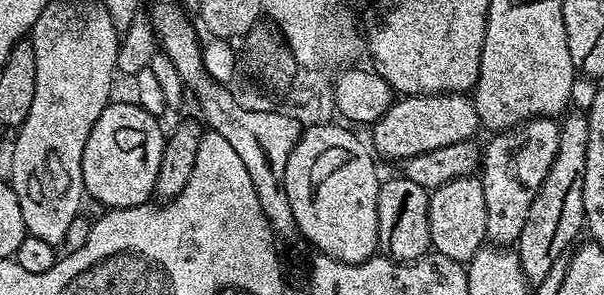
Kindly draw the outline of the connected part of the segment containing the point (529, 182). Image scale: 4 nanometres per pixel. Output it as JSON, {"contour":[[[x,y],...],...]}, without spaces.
{"contour":[[[537,116],[535,120],[525,120],[515,128],[497,131],[496,136],[482,148],[482,159],[478,179],[486,194],[486,234],[487,243],[492,246],[512,246],[519,241],[522,226],[530,218],[530,206],[538,198],[546,174],[558,154],[559,123],[550,116]]]}

